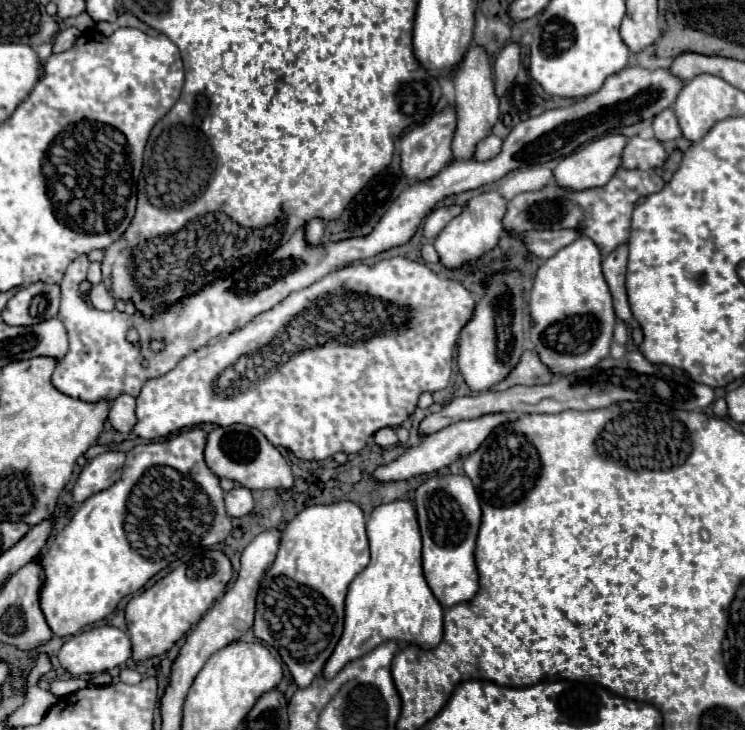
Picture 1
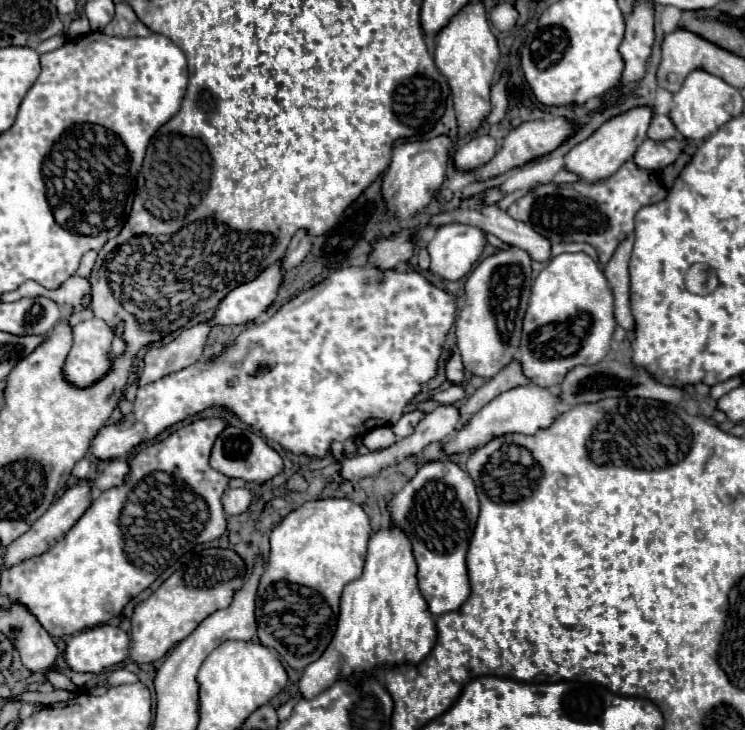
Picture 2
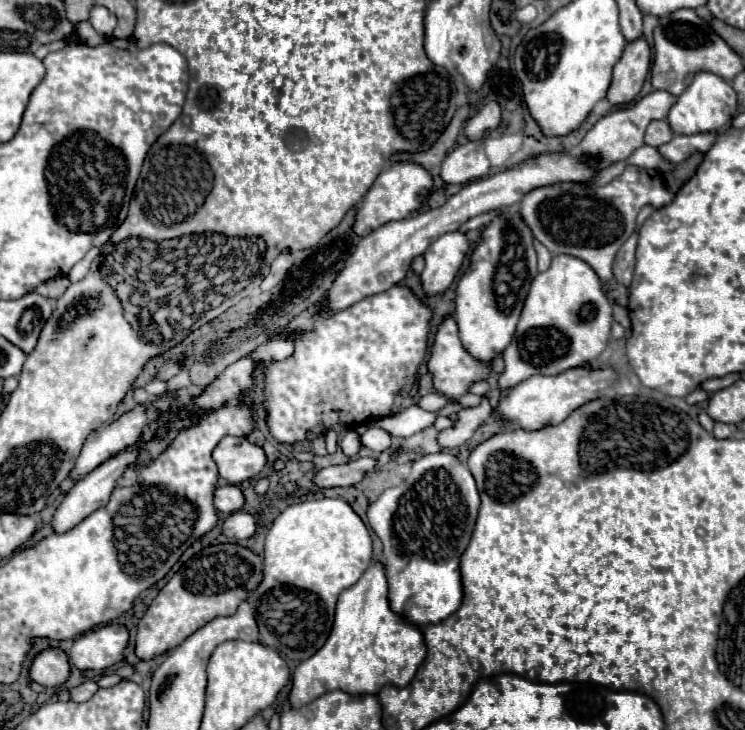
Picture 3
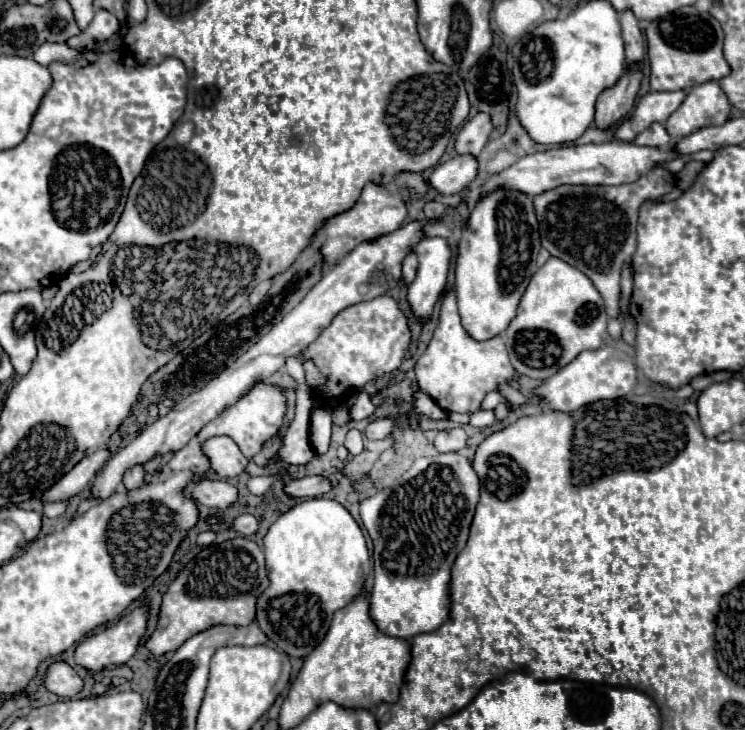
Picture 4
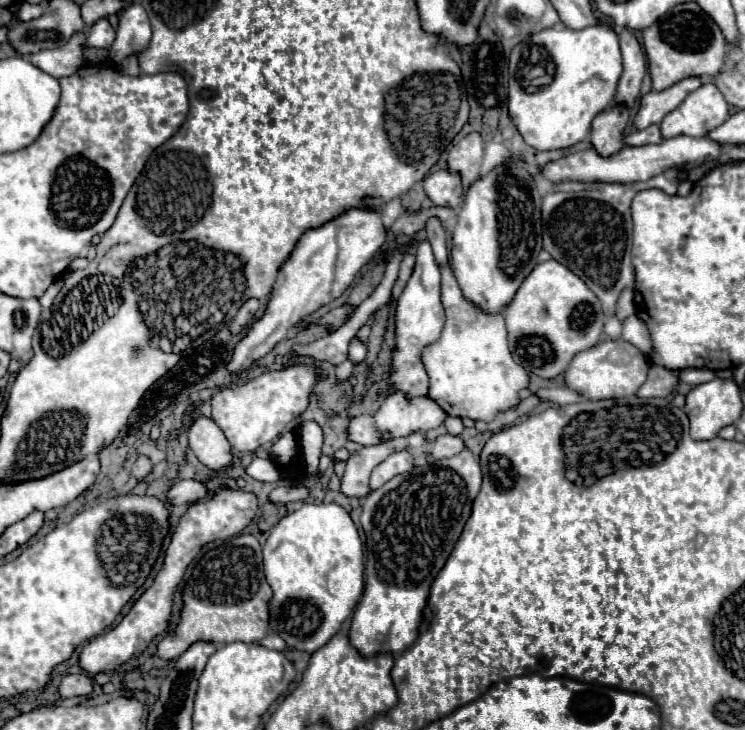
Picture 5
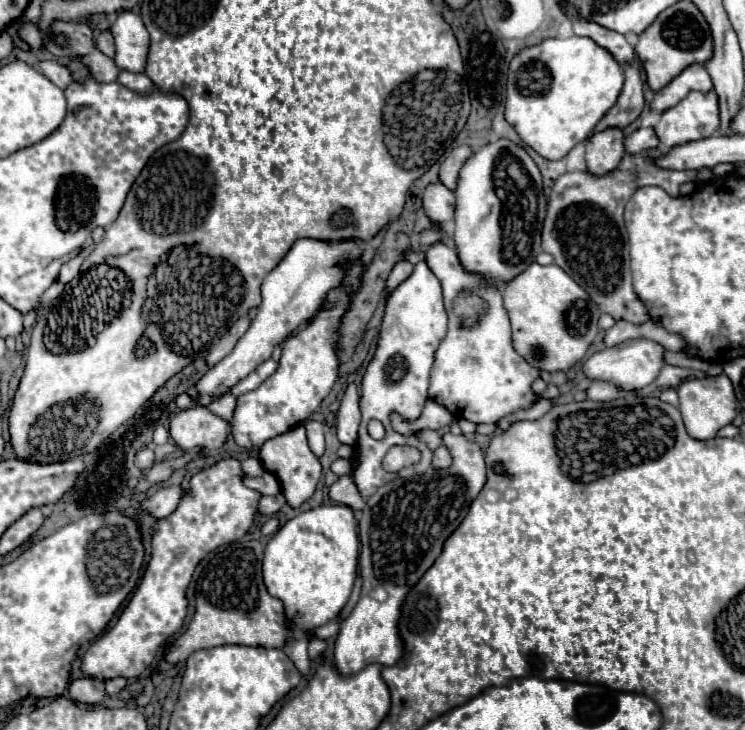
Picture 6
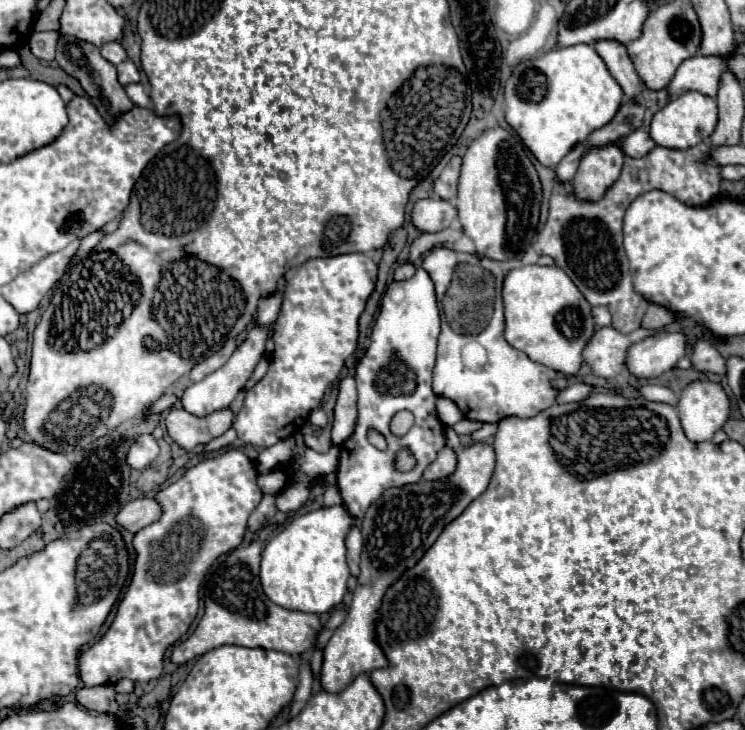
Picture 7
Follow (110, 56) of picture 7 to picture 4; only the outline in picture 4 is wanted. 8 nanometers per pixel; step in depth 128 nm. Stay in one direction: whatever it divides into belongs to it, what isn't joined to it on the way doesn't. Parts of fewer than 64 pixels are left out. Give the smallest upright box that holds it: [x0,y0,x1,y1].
[76,8,120,50]

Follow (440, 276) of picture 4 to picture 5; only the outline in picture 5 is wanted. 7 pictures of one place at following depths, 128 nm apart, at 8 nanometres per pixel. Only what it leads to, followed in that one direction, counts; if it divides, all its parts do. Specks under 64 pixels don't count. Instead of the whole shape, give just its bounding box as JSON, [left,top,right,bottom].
[388,240,444,396]

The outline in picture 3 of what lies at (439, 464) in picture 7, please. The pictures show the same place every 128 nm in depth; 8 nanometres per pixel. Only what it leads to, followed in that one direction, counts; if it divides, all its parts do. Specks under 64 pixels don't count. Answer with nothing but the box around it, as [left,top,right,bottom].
[438,396,492,448]

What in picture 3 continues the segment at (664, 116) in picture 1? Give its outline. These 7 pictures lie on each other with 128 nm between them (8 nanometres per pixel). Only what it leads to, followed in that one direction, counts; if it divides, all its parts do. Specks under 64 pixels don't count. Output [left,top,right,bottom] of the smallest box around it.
[646,120,672,148]

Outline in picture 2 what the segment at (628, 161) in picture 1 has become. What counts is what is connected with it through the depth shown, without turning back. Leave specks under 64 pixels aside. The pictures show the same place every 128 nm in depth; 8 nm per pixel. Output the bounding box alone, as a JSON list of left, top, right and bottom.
[632,138,684,170]

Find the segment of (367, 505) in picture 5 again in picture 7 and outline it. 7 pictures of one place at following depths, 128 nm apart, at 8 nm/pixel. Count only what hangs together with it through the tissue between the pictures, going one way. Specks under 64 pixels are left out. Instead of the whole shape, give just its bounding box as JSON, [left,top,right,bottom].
[322,426,494,692]

